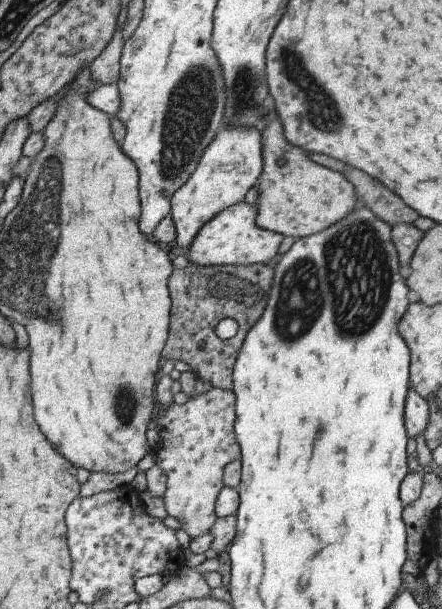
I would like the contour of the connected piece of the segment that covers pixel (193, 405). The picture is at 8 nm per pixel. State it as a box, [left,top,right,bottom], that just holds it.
[155,388,242,539]

